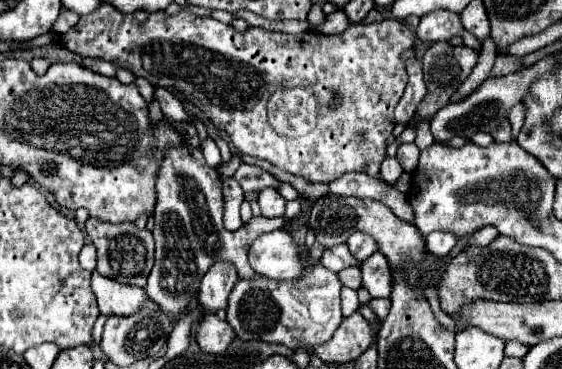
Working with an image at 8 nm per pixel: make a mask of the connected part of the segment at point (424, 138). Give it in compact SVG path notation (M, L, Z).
M419 120L419 124L415 126L415 130L417 130L417 138L415 138L417 148L425 150L425 148L429 148L435 142L433 136L431 136L431 132L429 132L429 122L427 120Z

